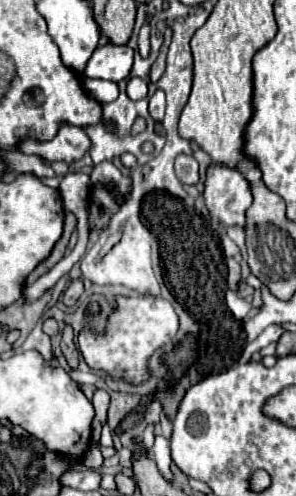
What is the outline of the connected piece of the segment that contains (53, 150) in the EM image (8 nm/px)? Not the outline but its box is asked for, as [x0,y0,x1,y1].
[18,125,92,163]

